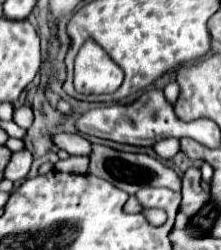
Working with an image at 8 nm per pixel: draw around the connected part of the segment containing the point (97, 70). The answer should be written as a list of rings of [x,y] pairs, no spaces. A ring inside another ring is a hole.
[[[91,39],[80,48],[74,63],[74,87],[79,93],[113,93],[123,83],[123,73],[109,55]]]

